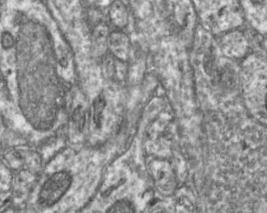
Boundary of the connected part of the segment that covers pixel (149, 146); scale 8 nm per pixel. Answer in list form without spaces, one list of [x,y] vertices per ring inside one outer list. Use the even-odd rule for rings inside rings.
[[[164,110],[147,129],[143,141],[144,151],[148,157],[170,161],[178,146],[180,146],[178,122],[172,110]]]

